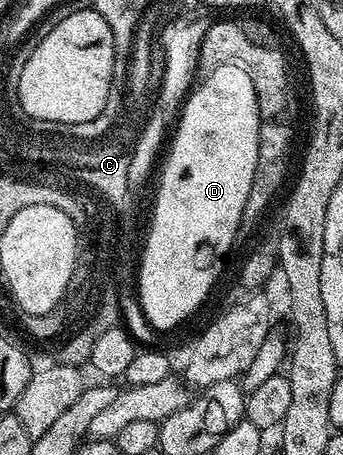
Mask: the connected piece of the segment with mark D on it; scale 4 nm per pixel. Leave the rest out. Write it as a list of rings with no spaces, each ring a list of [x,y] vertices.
[[[225,65],[219,67],[209,75],[211,80],[209,85],[202,82],[205,89],[193,97],[193,105],[187,106],[184,123],[179,123],[179,136],[177,136],[177,149],[173,149],[171,160],[159,169],[159,180],[156,182],[155,200],[153,208],[155,209],[155,224],[153,225],[153,236],[146,238],[145,249],[142,251],[145,257],[145,274],[137,277],[136,291],[140,296],[143,311],[146,313],[146,319],[150,321],[157,331],[171,330],[171,322],[177,321],[180,313],[187,313],[193,317],[193,305],[201,298],[204,288],[209,289],[209,282],[218,284],[219,275],[217,272],[221,269],[221,264],[225,261],[225,256],[229,253],[229,248],[234,248],[237,239],[237,228],[243,215],[243,207],[247,203],[247,191],[251,191],[251,179],[255,179],[255,163],[259,159],[259,131],[263,124],[263,119],[257,110],[257,100],[255,99],[255,87],[251,87],[251,75],[243,71],[243,67],[234,65]]]

